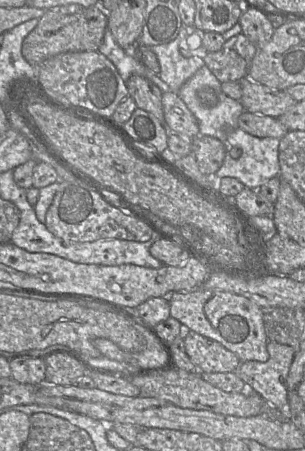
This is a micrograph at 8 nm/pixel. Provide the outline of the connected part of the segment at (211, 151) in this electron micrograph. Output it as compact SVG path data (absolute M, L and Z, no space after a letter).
M199 134L191 141L191 152L201 172L215 176L223 163L226 147L214 137Z

